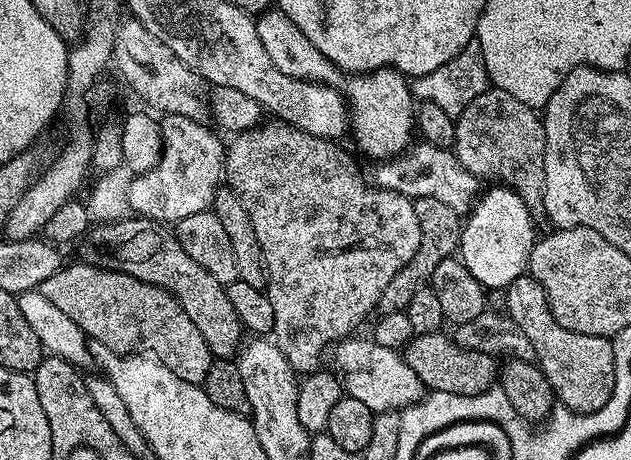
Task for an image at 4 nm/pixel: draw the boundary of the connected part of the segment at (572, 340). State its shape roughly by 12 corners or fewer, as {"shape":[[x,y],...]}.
{"shape":[[534,278],[504,291],[554,399],[594,414],[615,388],[612,341],[563,328]]}

